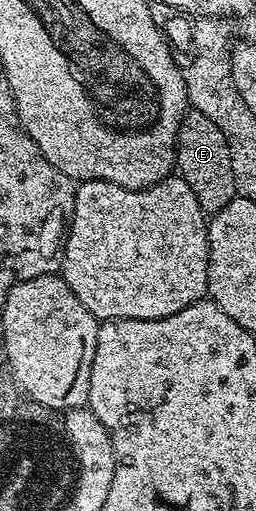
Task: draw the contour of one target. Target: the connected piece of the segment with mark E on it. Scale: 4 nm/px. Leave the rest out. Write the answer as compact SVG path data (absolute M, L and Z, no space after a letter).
M193 108L184 114L176 136L175 172L186 183L190 183L190 191L194 191L194 199L198 199L198 207L202 207L205 215L222 211L222 207L226 207L226 203L237 196L227 137L209 116Z

